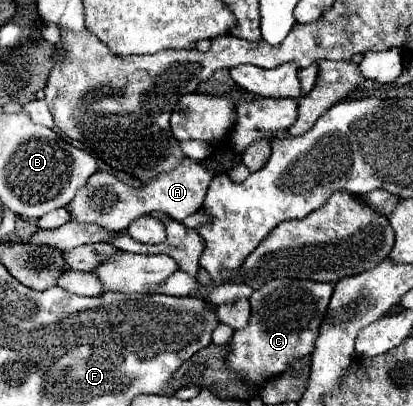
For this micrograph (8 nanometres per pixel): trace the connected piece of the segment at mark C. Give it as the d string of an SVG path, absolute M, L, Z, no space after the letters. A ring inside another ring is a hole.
M274 279L274 281L266 283L262 289L256 289L250 295L252 313L250 313L248 327L234 331L234 335L228 343L230 353L226 355L226 367L232 369L240 379L246 379L246 383L256 385L256 387L262 387L262 383L268 381L270 377L286 373L294 361L300 361L314 351L314 341L318 337L320 323L326 315L330 297L332 297L332 283L318 283L318 281L308 281L308 279L306 281Z

